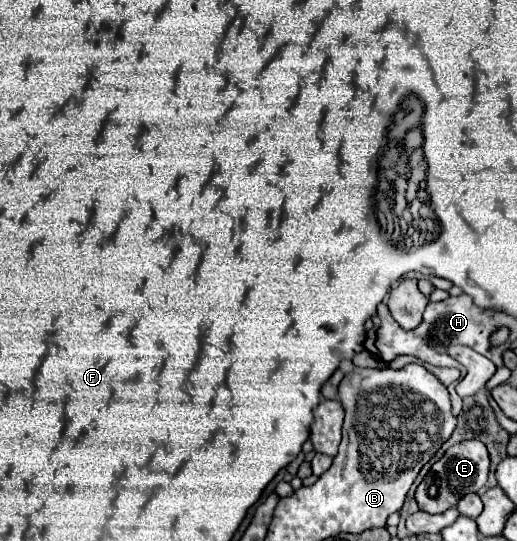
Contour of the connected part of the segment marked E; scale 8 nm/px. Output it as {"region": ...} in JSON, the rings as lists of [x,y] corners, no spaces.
{"region":[[[479,440],[459,442],[459,444],[451,446],[443,454],[443,458],[431,466],[429,474],[425,476],[425,480],[419,484],[419,488],[415,492],[415,500],[421,510],[425,510],[429,514],[439,514],[439,512],[455,506],[459,502],[459,498],[463,498],[465,494],[479,492],[479,488],[483,488],[487,482],[487,474],[489,474],[487,448],[483,448],[483,444],[479,444]]]}

